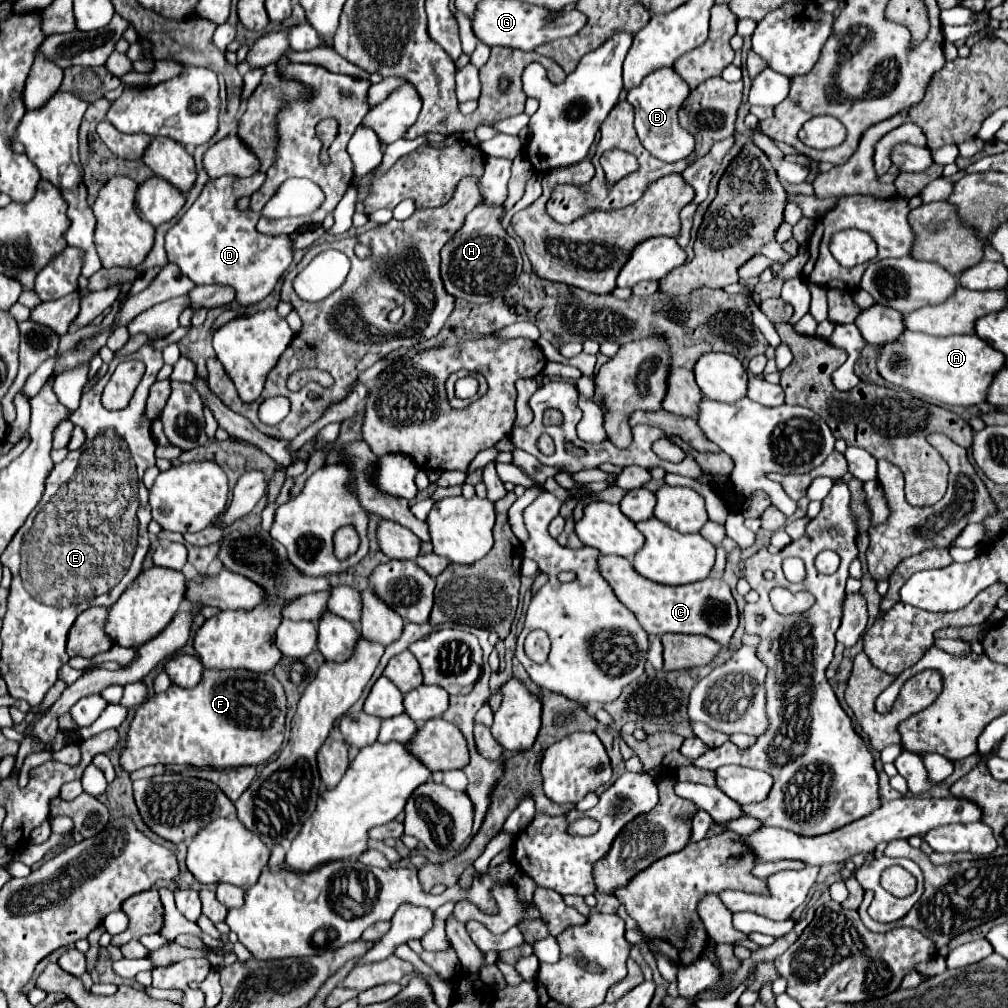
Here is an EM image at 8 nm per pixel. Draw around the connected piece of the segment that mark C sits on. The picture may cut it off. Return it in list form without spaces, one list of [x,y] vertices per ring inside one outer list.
[[[616,555],[600,557],[600,573],[612,585],[616,597],[638,617],[640,625],[648,635],[706,635],[718,641],[722,647],[730,645],[730,639],[738,627],[738,605],[724,579],[706,577],[702,581],[678,587],[658,585],[654,581],[644,579],[628,559]]]

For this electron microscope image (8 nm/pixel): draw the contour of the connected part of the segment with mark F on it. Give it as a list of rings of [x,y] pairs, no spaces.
[[[206,669],[202,681],[194,689],[172,685],[166,693],[158,693],[142,703],[130,723],[126,749],[120,757],[120,765],[126,771],[134,771],[146,765],[208,765],[208,767],[240,767],[266,763],[282,745],[286,721],[286,695],[278,679],[270,673],[252,673],[244,669],[214,671]]]

